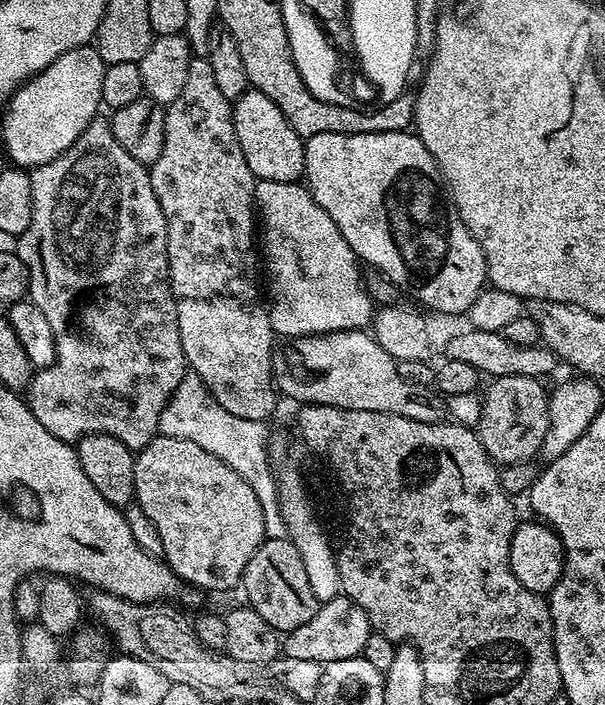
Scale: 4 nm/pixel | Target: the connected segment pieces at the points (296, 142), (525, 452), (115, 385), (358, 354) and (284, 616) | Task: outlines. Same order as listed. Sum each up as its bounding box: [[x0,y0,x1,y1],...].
[[232,90,304,184],[478,376,549,464],[18,118,186,450],[272,330,445,424],[243,538,318,634]]

